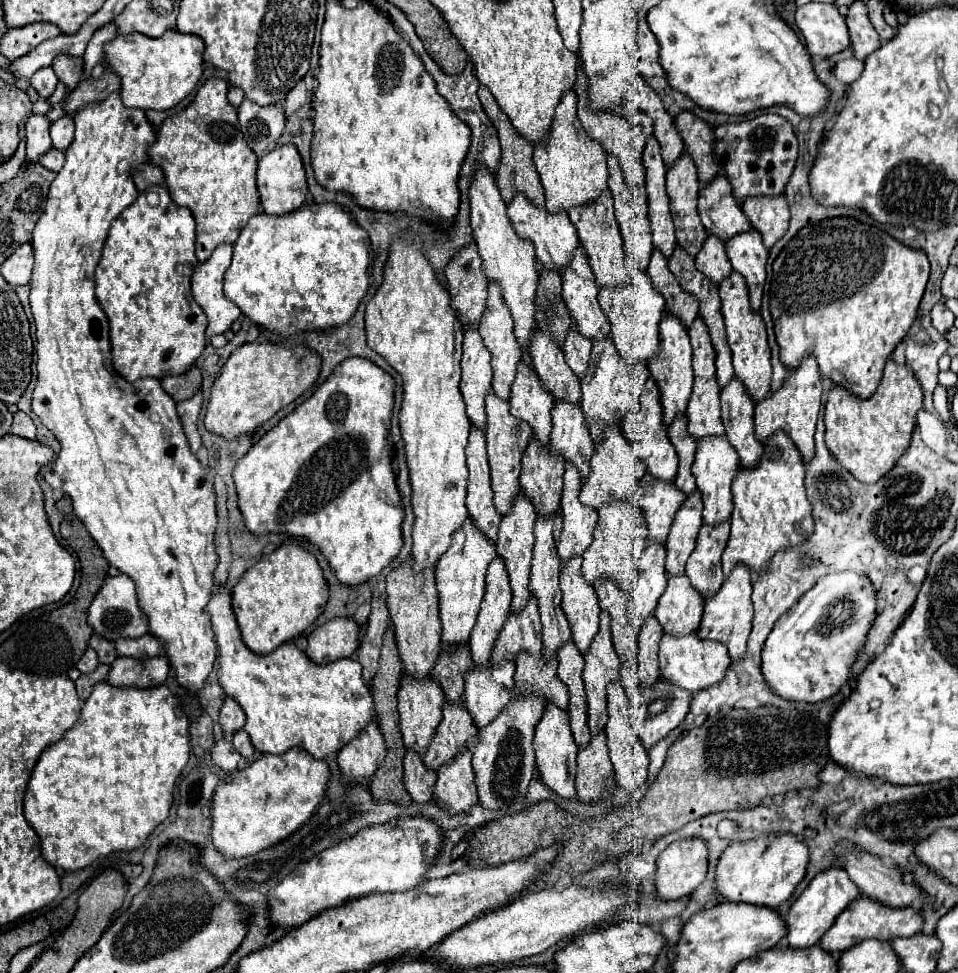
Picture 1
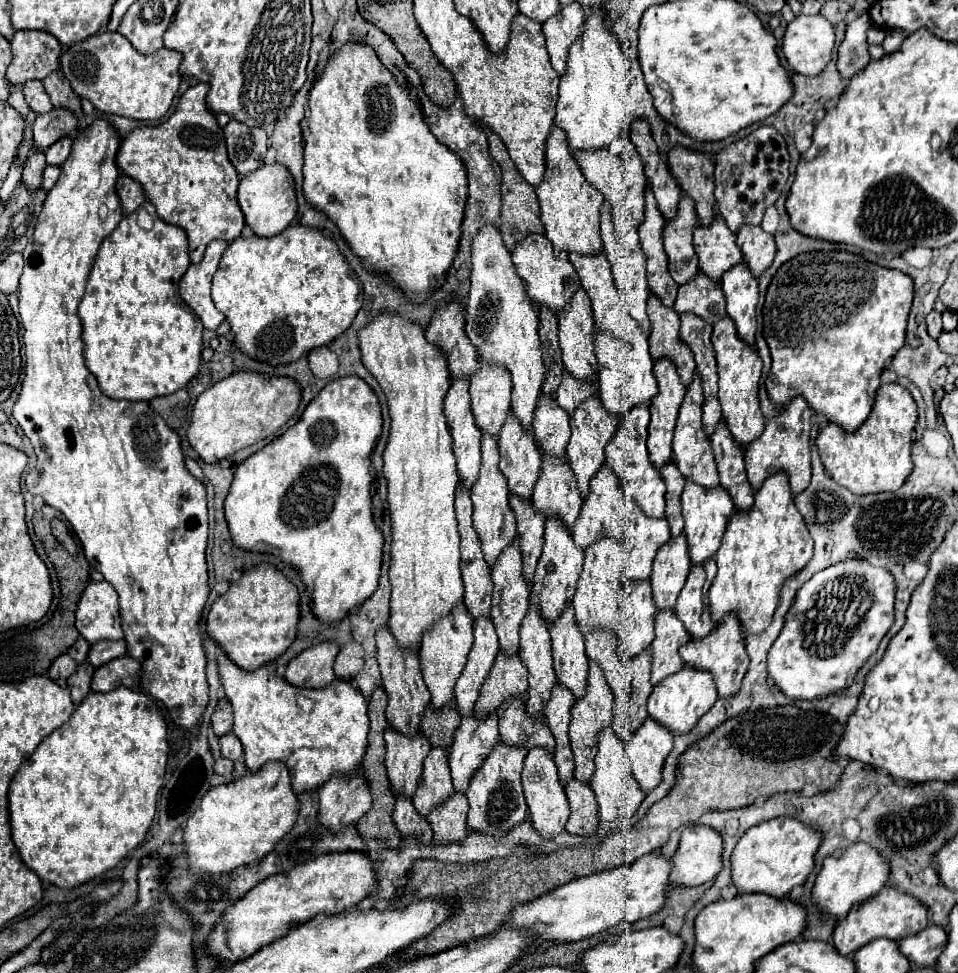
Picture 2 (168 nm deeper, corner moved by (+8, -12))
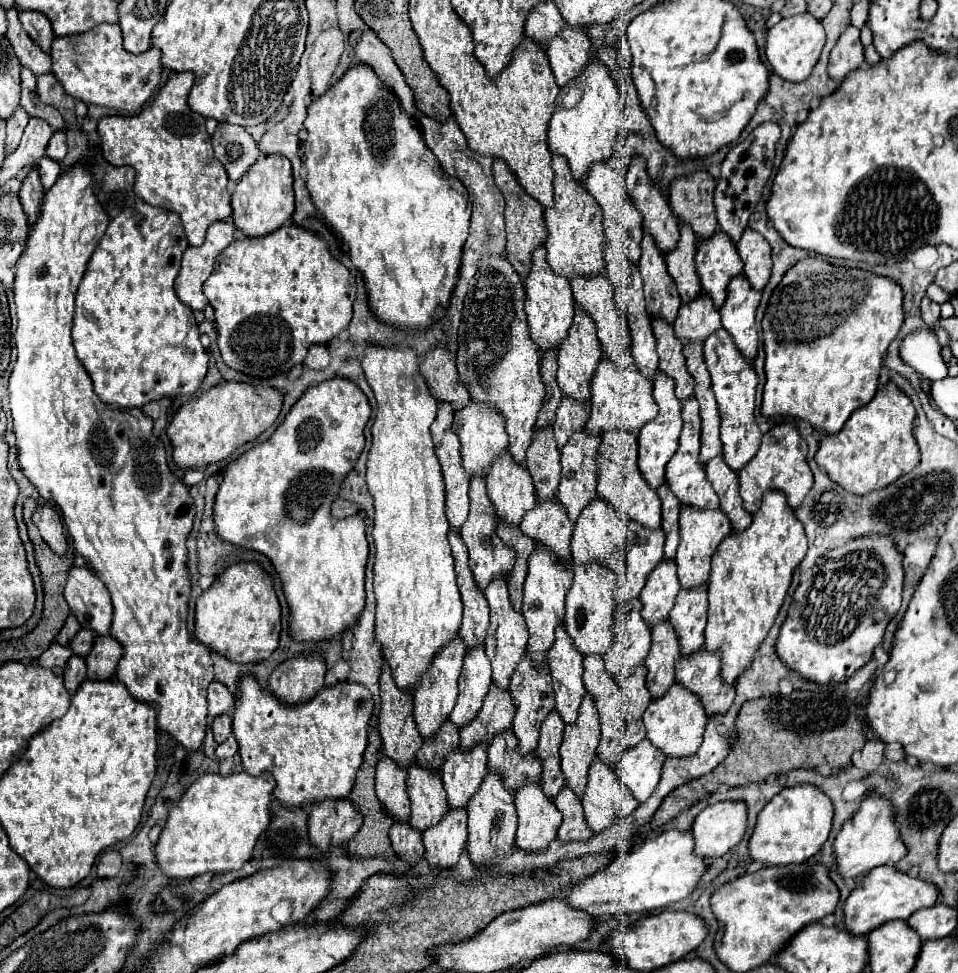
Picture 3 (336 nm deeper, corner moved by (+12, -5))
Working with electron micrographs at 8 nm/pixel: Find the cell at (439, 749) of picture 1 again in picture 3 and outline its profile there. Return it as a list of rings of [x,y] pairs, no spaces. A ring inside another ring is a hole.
[[[411,765],[407,777],[407,793],[411,801],[409,825],[417,831],[425,831],[437,825],[449,811],[441,777],[429,769]]]

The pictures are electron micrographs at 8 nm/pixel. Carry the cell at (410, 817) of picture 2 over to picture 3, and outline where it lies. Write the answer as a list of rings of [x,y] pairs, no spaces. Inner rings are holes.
[[[393,823],[391,831],[389,831],[389,839],[391,839],[391,847],[393,851],[409,861],[409,863],[419,863],[423,857],[423,843],[421,843],[421,833],[411,829],[407,823]]]

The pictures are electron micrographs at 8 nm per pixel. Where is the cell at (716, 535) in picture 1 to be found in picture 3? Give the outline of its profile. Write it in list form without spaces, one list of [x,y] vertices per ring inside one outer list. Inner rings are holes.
[[[683,589],[669,613],[669,621],[679,637],[679,647],[685,657],[701,651],[705,643],[707,607],[707,589]]]

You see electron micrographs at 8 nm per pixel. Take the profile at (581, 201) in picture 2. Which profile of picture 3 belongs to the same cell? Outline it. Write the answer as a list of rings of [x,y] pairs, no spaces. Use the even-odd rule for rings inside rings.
[[[553,155],[553,171],[555,171],[555,205],[553,209],[545,209],[545,223],[549,229],[549,237],[545,243],[547,261],[551,269],[563,277],[597,277],[605,271],[603,245],[607,241],[601,225],[601,209],[599,203],[585,191],[585,187],[571,177],[569,165],[563,157]]]

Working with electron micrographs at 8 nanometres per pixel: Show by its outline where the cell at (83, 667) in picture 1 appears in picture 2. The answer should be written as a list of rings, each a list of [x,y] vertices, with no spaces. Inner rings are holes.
[[[63,654],[63,656],[59,656],[59,660],[55,660],[55,664],[51,664],[49,676],[53,680],[55,680],[55,672],[57,672],[59,678],[69,678],[69,676],[73,676],[77,672],[77,664],[69,654]]]

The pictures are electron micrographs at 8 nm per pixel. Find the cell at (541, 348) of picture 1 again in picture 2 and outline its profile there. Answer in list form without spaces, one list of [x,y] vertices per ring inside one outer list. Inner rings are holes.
[[[547,394],[539,396],[533,418],[533,434],[541,450],[555,456],[563,456],[571,436],[569,414],[563,412],[563,408],[557,404],[553,396]]]

